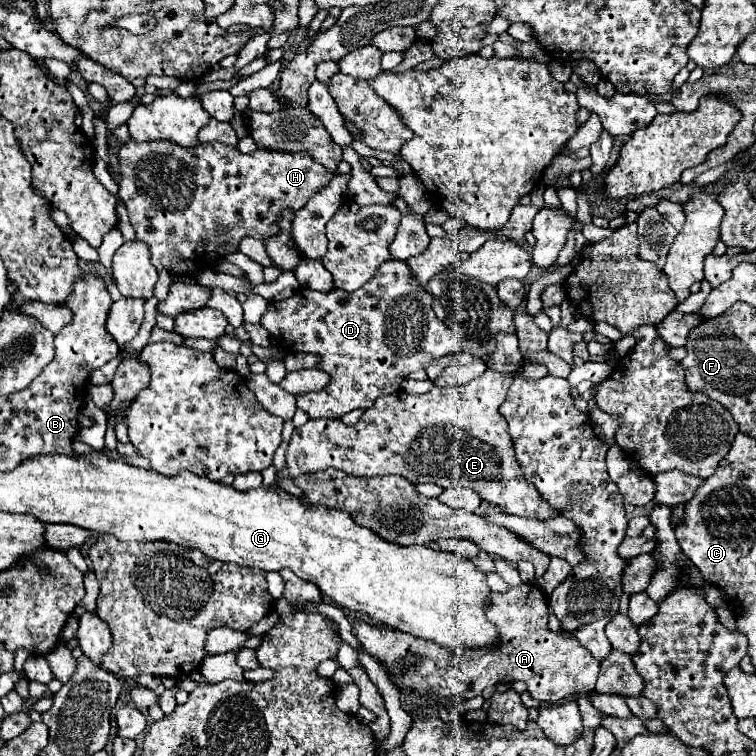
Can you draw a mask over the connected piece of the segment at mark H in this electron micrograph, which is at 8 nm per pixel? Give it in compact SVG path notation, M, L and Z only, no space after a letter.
M130 138L118 148L118 166L120 196L126 202L136 238L150 246L152 264L158 270L168 270L176 276L210 268L226 254L236 252L244 236L260 240L276 234L274 222L280 218L280 210L300 210L316 190L332 180L332 174L324 174L324 168L318 162L312 162L308 154L274 154L260 148L244 154L236 146L226 146L222 142L200 142L192 148L184 148L168 140L136 142Z

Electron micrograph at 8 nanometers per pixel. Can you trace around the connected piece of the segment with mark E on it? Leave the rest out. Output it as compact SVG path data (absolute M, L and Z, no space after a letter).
M488 368L466 386L432 388L422 396L410 396L402 390L380 396L352 426L346 426L342 420L308 420L294 430L286 450L286 466L278 472L272 488L280 490L278 482L282 478L296 478L326 468L338 468L358 478L398 474L414 484L434 482L442 488L472 488L482 500L502 506L508 514L538 520L554 518L556 510L526 482L514 458L506 420L500 414L510 384L512 378Z

